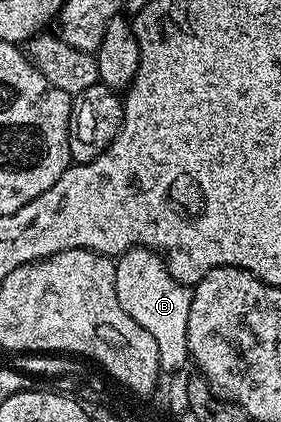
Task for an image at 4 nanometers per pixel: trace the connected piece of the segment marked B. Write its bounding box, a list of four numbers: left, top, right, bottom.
[115,246,193,375]

